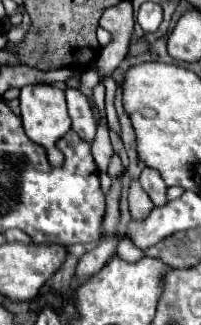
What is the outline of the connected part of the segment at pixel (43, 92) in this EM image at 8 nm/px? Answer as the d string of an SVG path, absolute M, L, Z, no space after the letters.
M27 85L21 89L19 95L21 101L21 119L23 119L23 129L27 133L27 137L37 143L43 145L49 153L49 161L53 165L61 165L63 157L61 153L55 149L55 143L71 129L71 117L67 113L67 103L65 103L65 93L59 87L53 85Z

